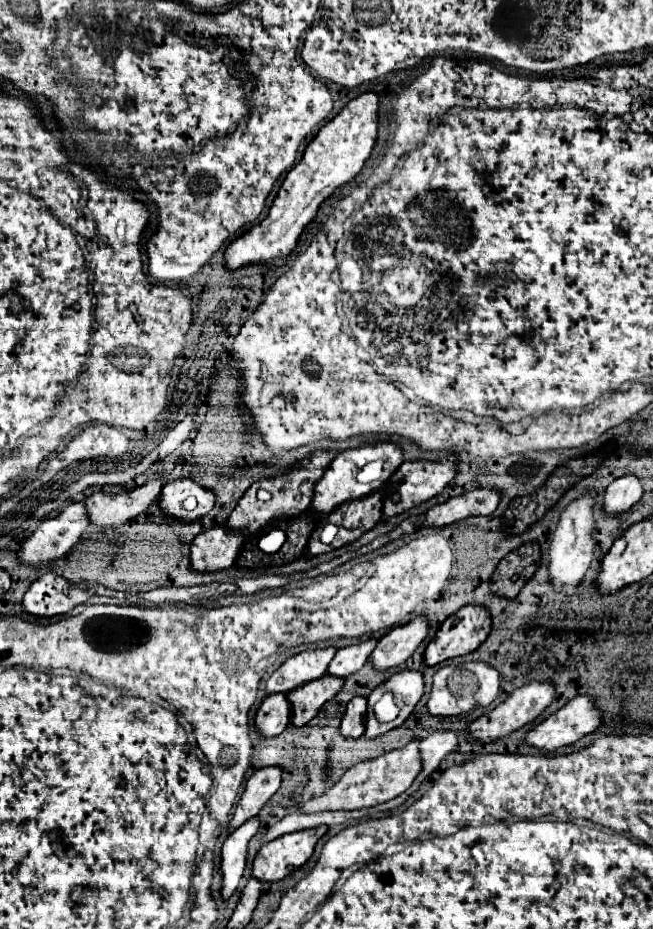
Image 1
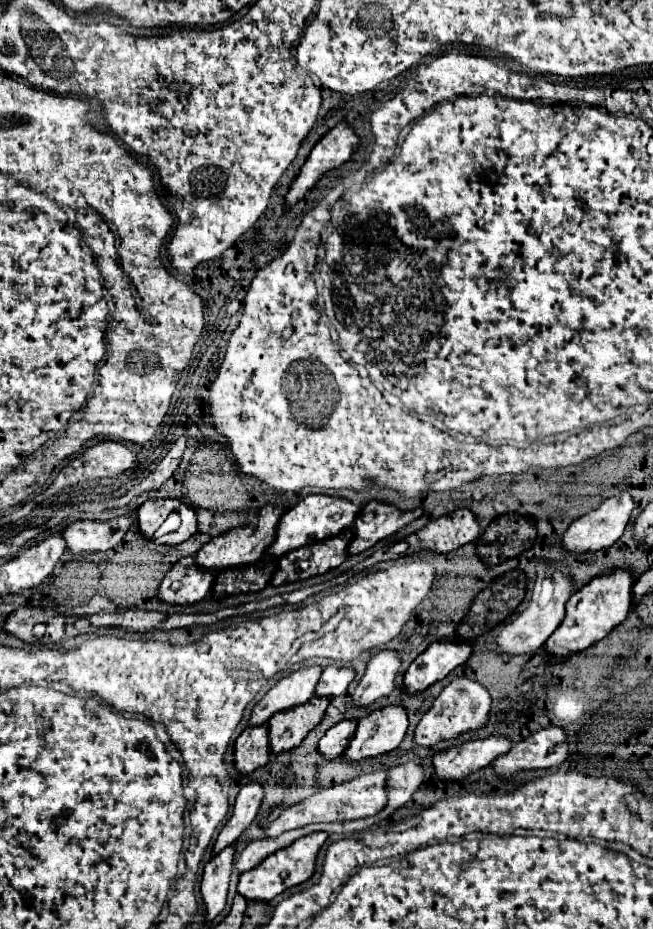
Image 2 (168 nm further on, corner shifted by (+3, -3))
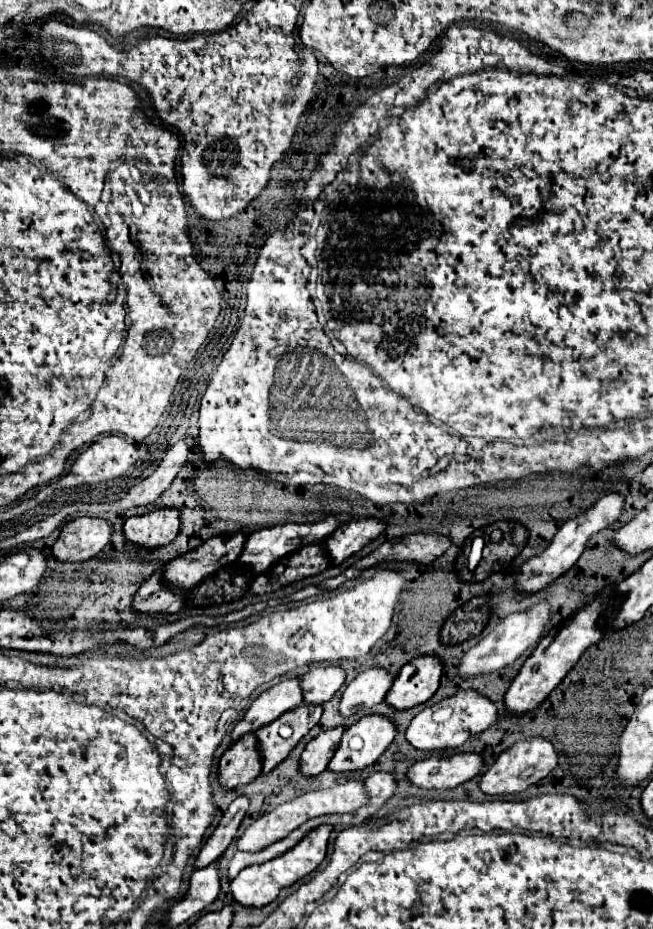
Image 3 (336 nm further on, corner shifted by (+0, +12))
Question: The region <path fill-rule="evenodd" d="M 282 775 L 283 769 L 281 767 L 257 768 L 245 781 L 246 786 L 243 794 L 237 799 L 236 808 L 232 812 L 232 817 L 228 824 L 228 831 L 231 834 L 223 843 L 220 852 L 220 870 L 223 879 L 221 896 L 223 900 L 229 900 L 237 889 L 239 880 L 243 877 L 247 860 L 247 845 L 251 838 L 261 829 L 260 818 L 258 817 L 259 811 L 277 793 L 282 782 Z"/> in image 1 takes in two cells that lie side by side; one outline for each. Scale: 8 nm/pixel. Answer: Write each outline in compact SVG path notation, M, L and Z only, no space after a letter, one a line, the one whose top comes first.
M270 766L257 768L246 779L243 794L237 799L236 808L232 812L228 824L228 831L237 830L239 825L245 823L253 816L258 816L261 808L277 793L282 782L283 769Z
M253 816L239 825L237 830L230 832L231 834L223 843L220 852L220 870L223 879L221 896L223 900L229 900L237 889L246 867L247 845L260 829L260 818Z

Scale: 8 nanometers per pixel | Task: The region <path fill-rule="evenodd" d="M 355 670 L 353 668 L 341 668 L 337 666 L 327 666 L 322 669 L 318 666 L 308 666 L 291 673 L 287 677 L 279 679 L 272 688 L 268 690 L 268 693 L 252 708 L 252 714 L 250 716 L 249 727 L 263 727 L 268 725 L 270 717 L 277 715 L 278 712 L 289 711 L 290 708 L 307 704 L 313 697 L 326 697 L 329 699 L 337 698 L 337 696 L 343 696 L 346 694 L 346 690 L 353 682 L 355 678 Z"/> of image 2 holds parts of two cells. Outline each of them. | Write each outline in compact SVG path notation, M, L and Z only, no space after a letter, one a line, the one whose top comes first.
M310 665L279 679L252 708L249 727L263 727L278 712L307 704L315 697L315 687L322 670L319 665Z
M327 666L321 672L318 684L315 687L315 697L337 698L346 694L346 690L355 678L353 668L341 668L337 666Z

